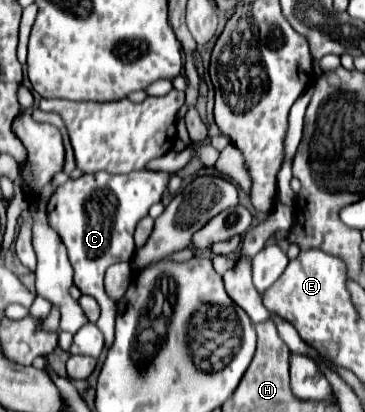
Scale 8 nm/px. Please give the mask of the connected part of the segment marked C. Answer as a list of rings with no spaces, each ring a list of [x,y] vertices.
[[[137,170],[129,174],[109,174],[95,172],[83,174],[77,180],[69,180],[55,190],[55,200],[47,204],[49,226],[61,236],[69,262],[75,270],[75,286],[95,300],[101,306],[101,316],[95,322],[105,336],[105,346],[113,344],[113,326],[115,326],[115,302],[105,294],[103,276],[105,270],[115,262],[129,262],[135,254],[133,230],[141,218],[149,214],[149,208],[161,202],[169,186],[169,172],[151,172]]]

